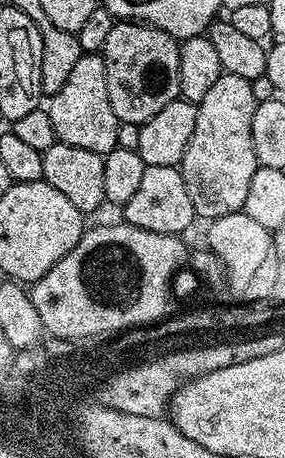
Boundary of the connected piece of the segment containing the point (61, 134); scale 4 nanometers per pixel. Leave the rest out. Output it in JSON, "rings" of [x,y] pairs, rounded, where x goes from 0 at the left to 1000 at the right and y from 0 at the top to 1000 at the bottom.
{"rings":[[[347,118],[291,120],[281,138],[267,138],[267,148],[239,164],[225,190],[182,205],[172,221],[182,277],[196,277],[204,306],[253,321],[295,321],[305,330],[361,338],[414,323],[407,277],[418,260],[393,242],[393,225],[379,225],[379,172]]]}

